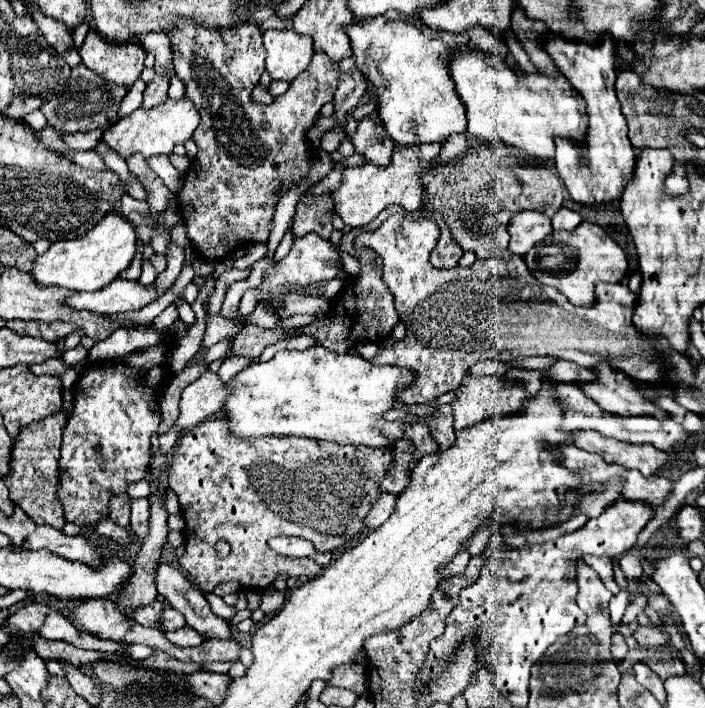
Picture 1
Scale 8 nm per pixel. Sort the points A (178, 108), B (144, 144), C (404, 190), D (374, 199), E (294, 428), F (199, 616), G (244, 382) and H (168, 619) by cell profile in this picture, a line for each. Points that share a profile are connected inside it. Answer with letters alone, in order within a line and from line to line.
A B
C D
E G
F
H

